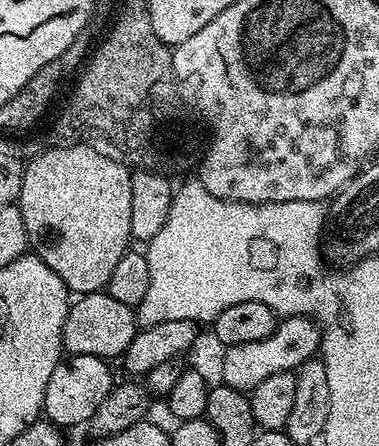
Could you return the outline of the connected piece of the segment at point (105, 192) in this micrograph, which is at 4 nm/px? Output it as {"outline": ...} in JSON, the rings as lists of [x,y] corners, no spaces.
{"outline":[[[90,144],[63,145],[67,146],[41,151],[31,163],[28,161],[24,165],[17,205],[25,220],[27,240],[35,257],[61,276],[72,295],[97,294],[106,287],[114,265],[127,253],[132,241],[129,228],[129,216],[133,212],[132,171],[120,159],[105,156]]]}

